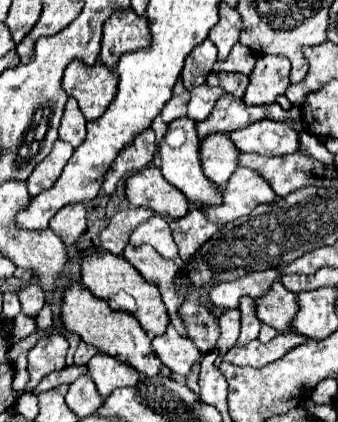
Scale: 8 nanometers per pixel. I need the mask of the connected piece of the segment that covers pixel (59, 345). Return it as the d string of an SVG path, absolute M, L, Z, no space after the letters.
M52 334L38 340L38 344L28 354L28 374L30 374L30 380L26 384L28 394L34 392L36 384L46 374L54 370L62 370L66 366L64 362L66 350L68 350L68 340L62 334Z

